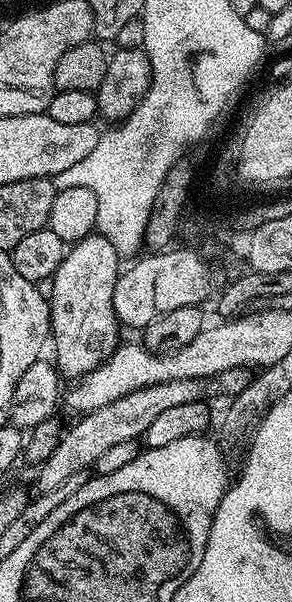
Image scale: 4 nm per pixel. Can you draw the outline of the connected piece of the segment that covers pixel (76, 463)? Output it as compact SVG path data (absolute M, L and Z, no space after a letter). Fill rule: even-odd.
M233 367L233 371L221 371L221 375L208 377L206 381L197 379L177 379L167 383L157 383L153 387L141 387L141 391L133 391L113 403L109 407L101 407L92 413L84 413L71 430L60 436L57 447L53 449L53 455L45 459L38 466L39 469L39 493L53 491L53 487L61 487L69 475L87 473L101 459L104 451L117 443L129 443L139 441L145 431L149 431L149 423L157 419L167 409L177 407L180 403L193 403L204 400L208 395L207 389L215 397L230 399L245 391L249 387L253 373L251 369Z

